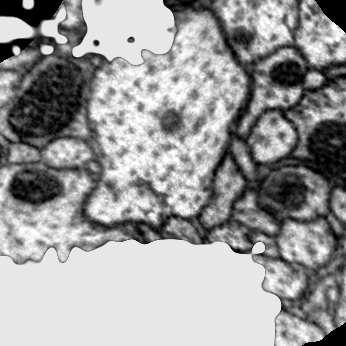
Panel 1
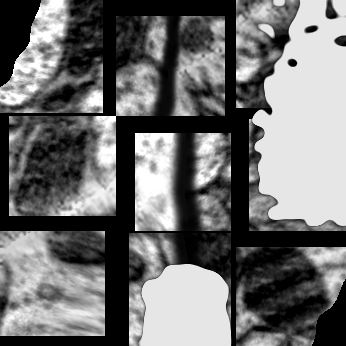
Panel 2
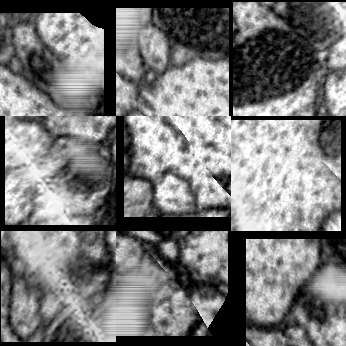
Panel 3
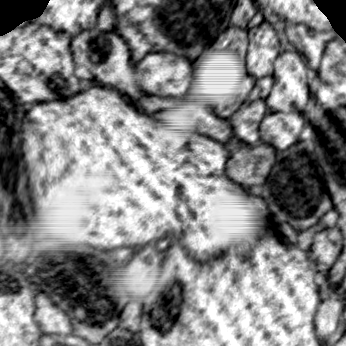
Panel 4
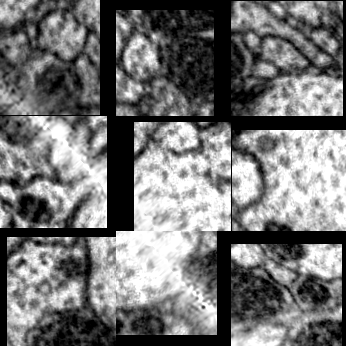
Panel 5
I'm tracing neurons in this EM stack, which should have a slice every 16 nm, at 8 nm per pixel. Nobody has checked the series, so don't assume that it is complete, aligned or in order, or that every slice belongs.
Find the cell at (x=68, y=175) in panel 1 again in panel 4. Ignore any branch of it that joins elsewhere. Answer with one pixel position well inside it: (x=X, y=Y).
(x=228, y=340)

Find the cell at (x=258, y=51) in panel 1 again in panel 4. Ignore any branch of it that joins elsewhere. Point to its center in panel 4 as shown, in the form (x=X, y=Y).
(x=32, y=61)

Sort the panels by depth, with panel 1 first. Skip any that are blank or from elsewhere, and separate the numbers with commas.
1, 2, 5, 3, 4

